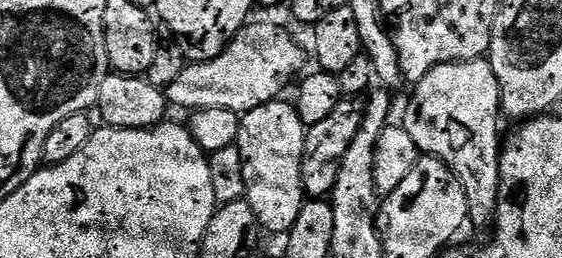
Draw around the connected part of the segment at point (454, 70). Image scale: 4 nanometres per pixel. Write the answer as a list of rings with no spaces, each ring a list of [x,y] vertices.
[[[489,60],[454,61],[450,65],[438,65],[423,81],[417,82],[415,89],[418,90],[414,93],[414,101],[418,106],[414,109],[414,122],[409,122],[409,124],[405,126],[408,135],[412,135],[412,139],[416,143],[416,147],[419,151],[432,157],[439,157],[439,159],[457,175],[468,195],[468,207],[470,208],[469,224],[471,226],[475,225],[478,229],[488,228],[487,230],[489,230],[498,220],[498,202],[502,199],[502,176],[500,175],[500,163],[502,162],[502,158],[500,156],[500,144],[498,145],[498,117],[500,118],[500,114],[502,113],[502,92],[500,91],[498,80],[492,71]]]

